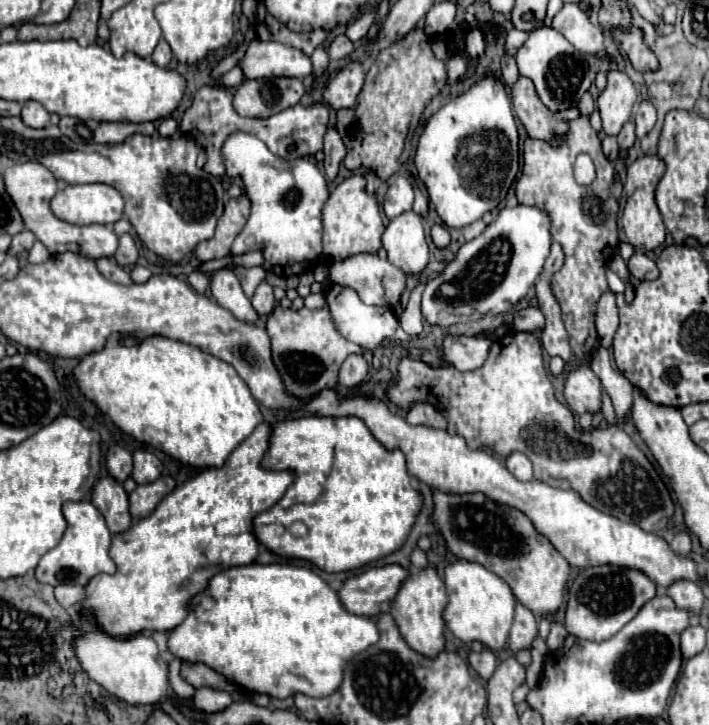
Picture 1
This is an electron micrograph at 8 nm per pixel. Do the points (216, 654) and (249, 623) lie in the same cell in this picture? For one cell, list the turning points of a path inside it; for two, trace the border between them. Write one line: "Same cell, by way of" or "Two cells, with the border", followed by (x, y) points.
Same cell, by way of (219, 655)

